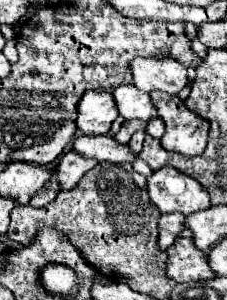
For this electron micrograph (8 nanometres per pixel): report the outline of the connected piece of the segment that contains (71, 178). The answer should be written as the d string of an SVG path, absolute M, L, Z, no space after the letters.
M68 150L62 160L58 162L58 178L60 178L60 186L62 190L72 188L88 170L92 170L96 166L96 160L84 158L74 150Z

